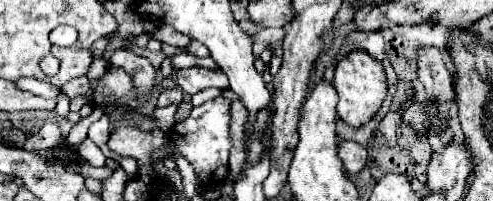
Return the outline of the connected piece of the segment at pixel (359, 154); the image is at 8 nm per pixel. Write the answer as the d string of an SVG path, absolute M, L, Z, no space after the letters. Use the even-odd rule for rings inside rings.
M341 142L339 144L339 158L349 174L357 174L367 164L367 148L357 142Z

